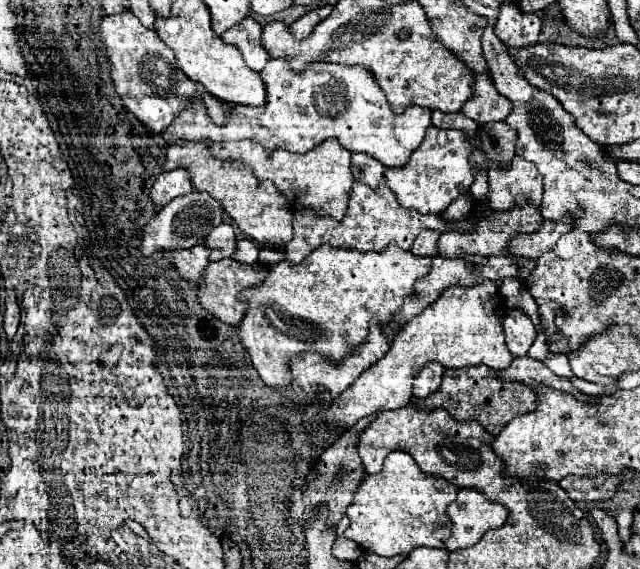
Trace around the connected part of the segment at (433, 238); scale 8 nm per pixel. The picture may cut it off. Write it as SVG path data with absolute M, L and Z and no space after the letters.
M422 230L422 234L418 234L418 238L412 244L412 252L416 256L436 256L436 242L438 242L438 232L436 230Z

